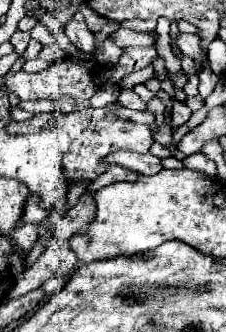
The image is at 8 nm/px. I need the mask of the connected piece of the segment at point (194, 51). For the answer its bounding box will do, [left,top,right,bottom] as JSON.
[177,33,209,69]

